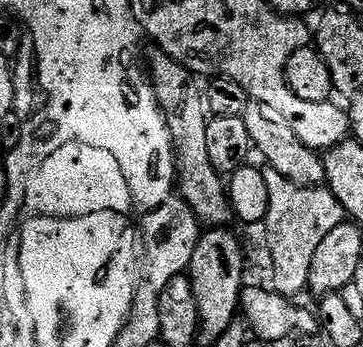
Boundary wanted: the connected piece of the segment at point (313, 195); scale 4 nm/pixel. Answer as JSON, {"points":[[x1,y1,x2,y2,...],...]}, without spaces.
{"points":[[267,167,262,170,269,191,267,227,267,245,271,248,271,265,275,268,273,288,284,297,294,298,294,293,307,289,309,267,313,263,313,251,321,244,321,239,333,231,333,227,344,224,345,214,341,203,326,187,302,189,297,183,277,175]]}

